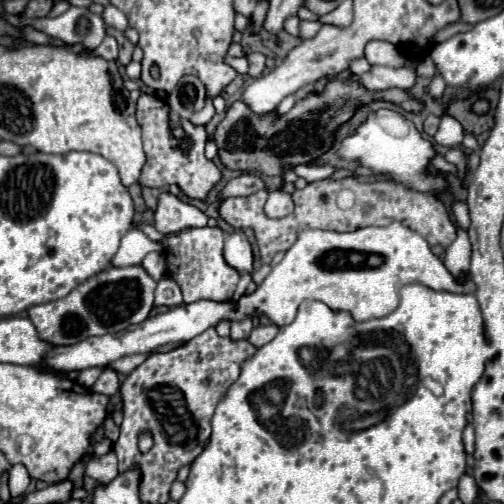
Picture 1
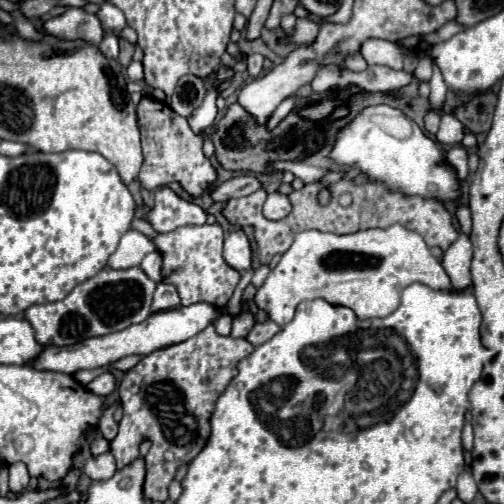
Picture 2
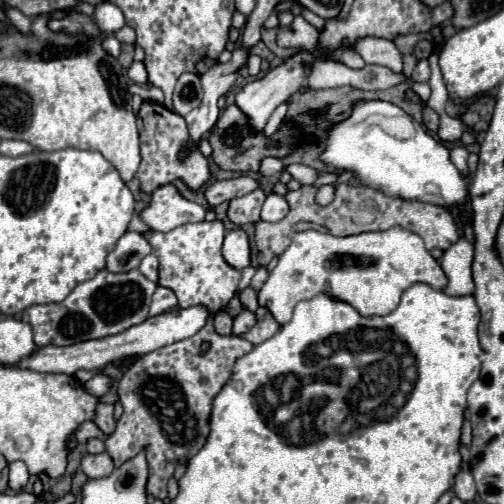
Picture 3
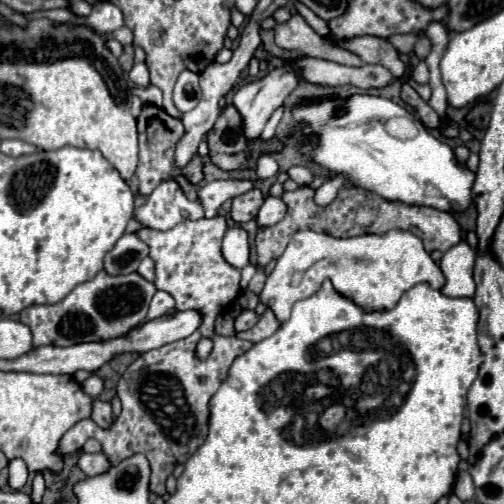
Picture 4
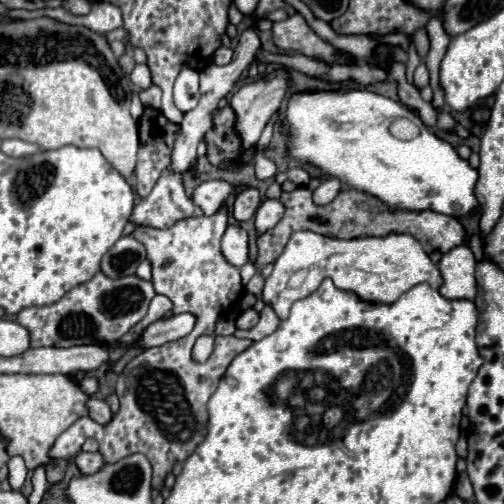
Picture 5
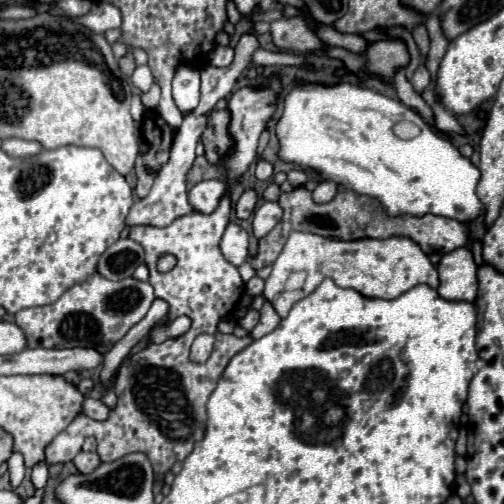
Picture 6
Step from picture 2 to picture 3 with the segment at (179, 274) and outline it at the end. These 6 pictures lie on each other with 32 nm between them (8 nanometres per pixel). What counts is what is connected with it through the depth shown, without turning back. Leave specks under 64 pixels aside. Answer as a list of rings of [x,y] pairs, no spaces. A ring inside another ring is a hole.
[[[200,222],[200,224],[182,224],[170,232],[148,232],[144,238],[152,244],[154,254],[160,258],[160,286],[168,286],[178,296],[178,306],[188,308],[196,304],[208,306],[212,314],[220,312],[236,292],[240,282],[240,272],[232,268],[222,258],[222,240],[224,240],[222,222]]]

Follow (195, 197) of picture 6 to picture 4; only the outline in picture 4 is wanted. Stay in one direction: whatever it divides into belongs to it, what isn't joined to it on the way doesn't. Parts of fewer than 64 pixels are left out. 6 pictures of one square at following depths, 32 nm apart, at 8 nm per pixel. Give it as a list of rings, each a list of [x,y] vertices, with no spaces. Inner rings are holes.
[[[216,180],[202,184],[198,188],[198,200],[206,212],[206,218],[213,218],[222,202],[242,196],[252,188],[254,188],[252,180]]]

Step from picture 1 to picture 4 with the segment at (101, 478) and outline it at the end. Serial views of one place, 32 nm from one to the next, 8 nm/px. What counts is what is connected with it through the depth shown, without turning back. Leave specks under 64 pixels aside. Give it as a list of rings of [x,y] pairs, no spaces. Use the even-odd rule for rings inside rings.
[[[100,452],[100,454],[82,454],[78,460],[80,470],[86,476],[100,476],[100,472],[108,472],[108,468],[112,468],[110,460]]]

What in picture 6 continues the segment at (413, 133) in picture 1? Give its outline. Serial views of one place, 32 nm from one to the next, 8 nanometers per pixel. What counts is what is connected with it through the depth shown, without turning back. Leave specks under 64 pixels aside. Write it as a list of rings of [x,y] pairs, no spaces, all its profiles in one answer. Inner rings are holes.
[[[302,84],[294,88],[284,102],[284,114],[276,124],[276,134],[280,140],[280,158],[286,162],[296,162],[302,168],[316,170],[324,180],[334,180],[356,194],[366,194],[382,202],[390,216],[398,214],[438,214],[446,218],[454,218],[460,222],[472,220],[484,212],[476,196],[478,184],[478,168],[440,134],[436,134],[418,112],[404,106],[400,100],[382,96],[372,92],[364,86],[354,84],[336,84],[336,86],[316,86],[316,84]],[[398,120],[416,122],[420,134],[412,140],[400,140],[392,134],[392,126]]]

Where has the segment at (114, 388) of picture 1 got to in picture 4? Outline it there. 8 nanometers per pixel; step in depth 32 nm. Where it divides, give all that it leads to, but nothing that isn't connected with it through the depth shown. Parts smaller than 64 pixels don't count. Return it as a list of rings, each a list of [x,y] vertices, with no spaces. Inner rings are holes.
[[[92,374],[92,376],[86,380],[86,390],[84,390],[84,392],[86,392],[86,394],[90,394],[92,398],[100,396],[100,394],[104,392],[104,378],[100,378],[100,376]]]

